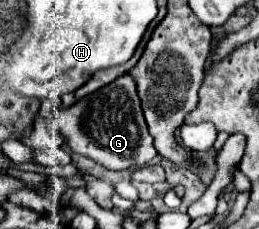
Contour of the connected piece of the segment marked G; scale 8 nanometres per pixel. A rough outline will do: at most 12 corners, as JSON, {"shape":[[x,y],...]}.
{"shape":[[128,74],[56,110],[72,152],[108,170],[158,154]]}

